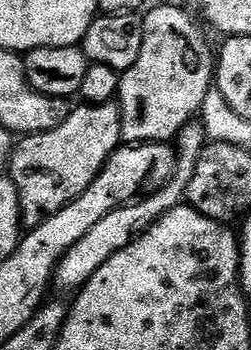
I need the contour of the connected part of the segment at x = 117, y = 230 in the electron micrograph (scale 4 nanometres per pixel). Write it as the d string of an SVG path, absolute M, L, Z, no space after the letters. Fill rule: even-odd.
M197 121L188 123L175 140L177 166L173 174L160 184L161 188L158 191L151 192L152 190L150 190L144 197L107 213L107 217L103 217L103 221L91 225L91 229L87 229L87 233L83 233L83 237L79 237L79 241L75 241L75 245L71 245L71 249L67 249L67 253L63 253L53 274L52 286L58 287L61 291L70 291L70 293L80 291L86 281L93 276L95 269L99 269L99 265L103 265L103 261L111 261L111 257L115 253L119 253L119 249L127 249L127 245L131 245L133 240L143 234L148 227L155 225L159 221L159 217L163 217L163 213L182 206L187 193L187 185L191 185L191 181L195 177L197 162L206 146L207 138L201 123Z

